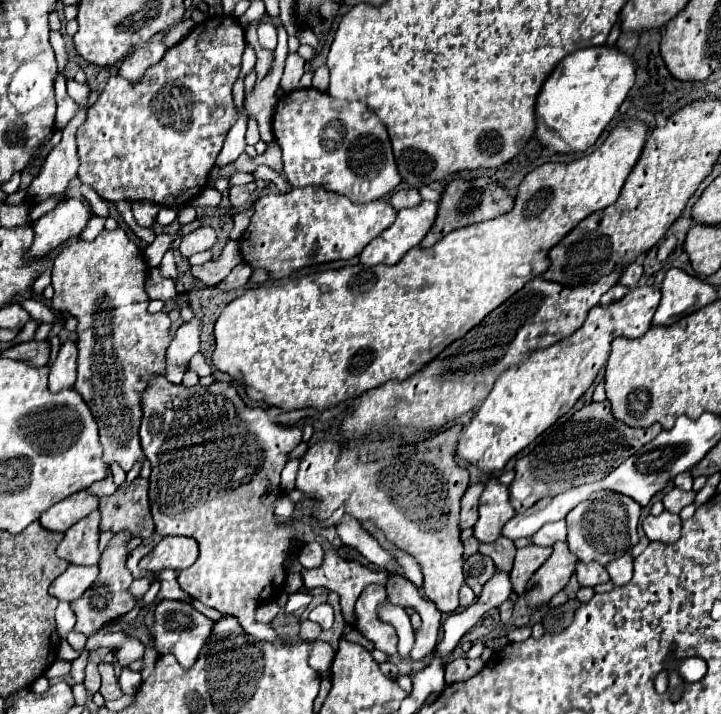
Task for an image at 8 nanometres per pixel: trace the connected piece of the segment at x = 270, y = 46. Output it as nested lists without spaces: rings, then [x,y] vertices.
[[[260,23],[258,27],[258,43],[262,49],[274,51],[276,47],[276,27],[272,23]]]

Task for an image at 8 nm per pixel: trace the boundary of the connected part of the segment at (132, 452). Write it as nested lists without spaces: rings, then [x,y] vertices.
[[[118,227],[114,231],[102,231],[94,241],[74,241],[70,243],[68,247],[64,247],[60,251],[60,255],[54,259],[54,267],[52,267],[52,287],[54,287],[54,297],[52,297],[52,309],[56,311],[68,311],[72,317],[76,317],[78,321],[78,327],[76,327],[76,333],[78,333],[78,377],[76,377],[76,383],[74,383],[74,389],[82,395],[82,399],[86,401],[86,405],[90,407],[94,419],[98,421],[98,427],[100,427],[100,443],[104,447],[104,463],[110,465],[110,463],[118,463],[124,471],[130,471],[132,465],[144,457],[142,449],[140,449],[140,437],[138,437],[138,427],[140,427],[140,417],[142,417],[142,411],[140,411],[140,395],[146,387],[146,379],[150,379],[150,375],[158,373],[158,375],[164,375],[164,367],[166,367],[166,349],[170,345],[170,319],[164,311],[156,313],[156,315],[150,315],[146,311],[148,307],[148,295],[146,295],[146,289],[144,289],[144,279],[146,279],[146,273],[148,273],[148,265],[146,261],[142,259],[142,251],[128,239],[128,235]]]

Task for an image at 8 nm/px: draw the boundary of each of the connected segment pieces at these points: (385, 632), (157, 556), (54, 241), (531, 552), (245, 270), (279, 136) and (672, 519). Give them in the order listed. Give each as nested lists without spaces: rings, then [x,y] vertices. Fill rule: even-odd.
[[[368,585],[356,605],[354,605],[354,627],[366,637],[370,639],[376,649],[384,651],[390,655],[390,661],[400,665],[402,667],[402,675],[408,675],[410,667],[398,657],[396,653],[396,643],[398,643],[398,637],[396,637],[396,631],[394,627],[390,627],[390,623],[382,623],[382,619],[378,619],[378,607],[386,603],[386,587],[384,585]]]
[[[164,537],[148,555],[140,559],[140,567],[146,571],[174,569],[182,571],[190,567],[198,557],[198,543],[192,537]]]
[[[66,199],[64,203],[60,203],[60,207],[42,215],[34,223],[34,243],[30,245],[28,253],[32,257],[42,257],[50,253],[68,239],[78,237],[92,217],[94,211],[86,201]]]
[[[534,543],[516,551],[514,567],[510,571],[510,579],[516,593],[524,593],[530,575],[550,557],[550,553],[552,553],[552,547],[538,547]]]
[[[242,262],[235,266],[217,286],[226,291],[243,287],[248,283],[252,272],[253,269],[247,263]]]
[[[296,89],[296,91],[284,93],[278,99],[272,131],[274,131],[274,141],[282,149],[284,173],[292,187],[318,185],[318,187],[324,187],[326,191],[346,195],[350,201],[366,203],[392,193],[396,185],[402,181],[402,177],[396,171],[396,163],[394,163],[394,155],[392,155],[392,147],[390,147],[390,139],[384,123],[376,117],[374,111],[370,111],[362,103],[344,103],[318,89]]]
[[[662,511],[660,515],[648,515],[642,521],[642,529],[650,541],[674,543],[680,537],[682,521],[678,515],[674,515],[670,511]]]

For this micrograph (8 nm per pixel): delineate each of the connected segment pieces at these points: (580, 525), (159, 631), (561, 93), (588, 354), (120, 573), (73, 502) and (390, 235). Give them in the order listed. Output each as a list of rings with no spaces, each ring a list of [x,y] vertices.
[[[598,491],[590,495],[586,501],[578,503],[568,515],[568,547],[582,561],[598,561],[608,565],[610,561],[626,555],[636,543],[636,525],[640,519],[640,505],[634,499],[614,493],[614,491]]]
[[[162,601],[156,611],[154,611],[154,629],[152,629],[152,637],[154,637],[154,647],[160,655],[174,655],[178,659],[178,663],[188,669],[194,665],[194,661],[198,659],[202,647],[208,643],[210,631],[214,629],[212,619],[204,617],[200,611],[196,611],[190,603],[180,603],[180,601]]]
[[[598,45],[598,47],[578,49],[570,55],[566,55],[566,59],[562,59],[562,63],[558,63],[558,67],[546,79],[546,83],[542,85],[542,91],[538,95],[536,137],[540,139],[540,143],[544,147],[552,147],[558,153],[572,153],[572,151],[588,149],[590,145],[596,143],[600,133],[606,129],[606,125],[612,121],[612,117],[620,109],[622,101],[626,99],[628,91],[634,85],[634,79],[636,79],[634,59],[632,59],[632,55],[628,55],[626,51],[622,51],[618,47]]]
[[[636,287],[630,289],[622,301],[610,303],[610,305],[596,305],[590,309],[584,325],[570,337],[546,347],[546,349],[538,349],[534,351],[534,355],[530,355],[530,359],[522,361],[518,367],[510,367],[510,371],[504,371],[498,379],[498,383],[494,383],[488,399],[480,405],[480,409],[474,413],[472,421],[462,429],[460,433],[460,441],[456,445],[456,455],[464,461],[468,461],[470,465],[478,467],[484,475],[488,475],[488,481],[484,485],[484,491],[480,495],[480,505],[478,505],[478,521],[474,525],[474,537],[482,543],[490,543],[494,539],[500,537],[500,529],[502,525],[514,515],[514,507],[510,505],[508,499],[508,487],[502,485],[498,481],[498,477],[494,475],[494,471],[504,469],[504,465],[516,455],[520,453],[524,447],[528,447],[540,433],[544,433],[552,423],[556,423],[558,417],[562,417],[564,413],[568,413],[574,403],[586,393],[586,389],[592,385],[594,377],[598,375],[600,367],[606,363],[608,353],[610,353],[610,343],[614,341],[614,337],[624,335],[624,337],[640,337],[650,329],[650,321],[652,315],[656,311],[660,303],[660,291],[656,287]]]
[[[128,531],[114,535],[114,539],[110,541],[110,547],[102,553],[102,559],[98,563],[98,567],[100,567],[98,579],[94,581],[94,585],[80,599],[76,599],[76,601],[70,603],[70,607],[72,607],[72,611],[76,613],[76,619],[78,619],[76,627],[74,627],[76,631],[80,631],[84,635],[92,635],[102,625],[118,619],[120,615],[124,615],[126,611],[130,611],[136,605],[134,597],[128,593],[128,587],[132,583],[132,575],[126,569],[126,557],[128,557],[126,555],[126,543],[130,539],[132,539],[132,535]]]
[[[85,489],[78,495],[70,495],[70,499],[64,499],[62,503],[56,503],[48,511],[44,511],[44,515],[38,521],[42,521],[42,527],[50,531],[64,533],[68,531],[70,525],[78,523],[82,517],[86,517],[96,507],[98,507],[98,497],[90,495]]]
[[[422,201],[418,207],[412,209],[400,209],[396,221],[364,247],[364,251],[360,253],[360,263],[362,265],[398,263],[404,257],[404,253],[420,245],[420,241],[430,231],[436,213],[438,203],[432,201]]]

